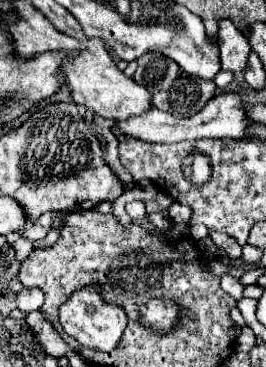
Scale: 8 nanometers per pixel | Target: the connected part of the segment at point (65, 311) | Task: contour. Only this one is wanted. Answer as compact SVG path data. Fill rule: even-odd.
M89 285L77 291L75 295L71 295L67 303L59 309L59 317L61 317L61 325L67 335L77 339L81 345L99 349L99 351L113 351L115 345L119 343L119 337L123 335L127 327L125 311L121 307L105 303L99 293L99 285Z

